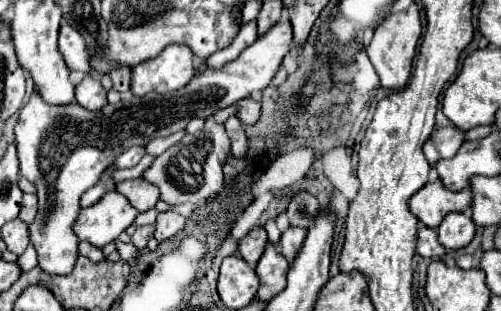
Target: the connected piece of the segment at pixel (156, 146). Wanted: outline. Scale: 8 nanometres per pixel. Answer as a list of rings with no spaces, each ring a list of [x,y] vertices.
[[[180,131],[180,133],[176,133],[176,135],[170,135],[170,137],[164,137],[164,139],[152,139],[152,141],[146,143],[144,151],[146,151],[148,155],[154,155],[154,157],[156,157],[156,155],[164,153],[168,147],[172,147],[174,143],[178,143],[182,137],[184,137],[184,131]]]

